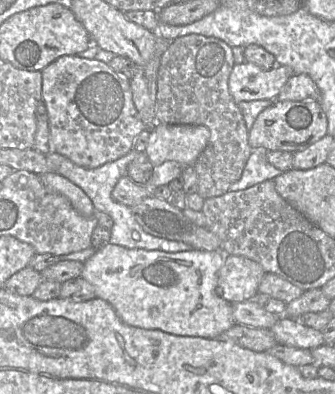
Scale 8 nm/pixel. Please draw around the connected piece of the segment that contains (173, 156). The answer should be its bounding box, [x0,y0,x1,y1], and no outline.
[144,124,210,166]

